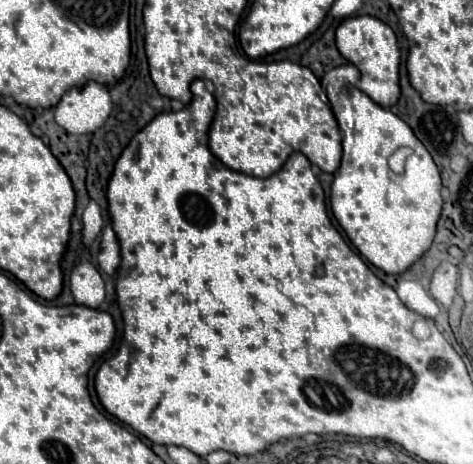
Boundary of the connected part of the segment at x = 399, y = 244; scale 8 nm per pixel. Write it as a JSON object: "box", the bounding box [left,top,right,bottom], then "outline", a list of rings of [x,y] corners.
{"box":[326,63,442,273],"outline":[[[349,63],[326,74],[326,95],[338,121],[344,147],[342,165],[332,183],[330,207],[352,245],[372,265],[386,273],[404,273],[432,245],[442,211],[442,181],[432,155],[410,131],[410,127],[398,115],[382,109],[356,87],[360,76],[359,70]]]}

